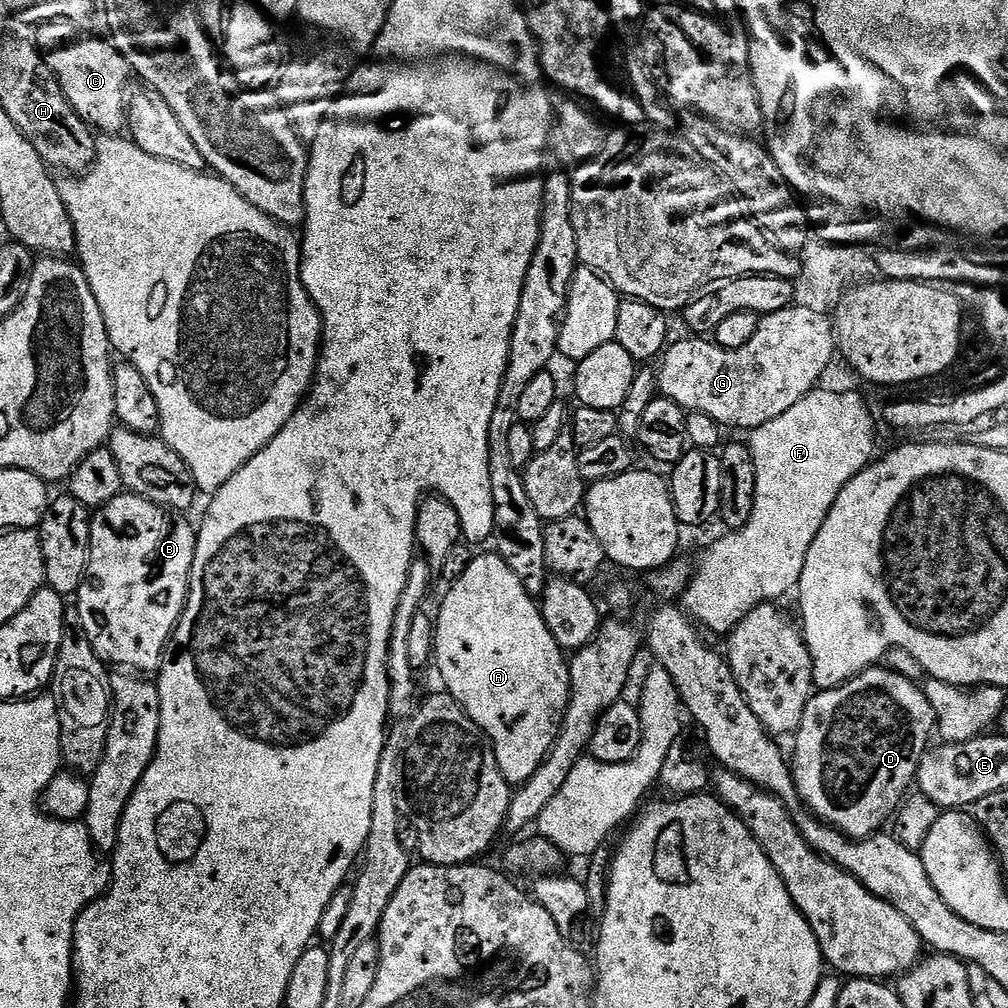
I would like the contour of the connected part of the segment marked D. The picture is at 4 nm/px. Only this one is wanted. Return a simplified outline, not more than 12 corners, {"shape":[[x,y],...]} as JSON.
{"shape":[[868,666],[794,733],[807,811],[852,837],[895,817],[936,715]]}

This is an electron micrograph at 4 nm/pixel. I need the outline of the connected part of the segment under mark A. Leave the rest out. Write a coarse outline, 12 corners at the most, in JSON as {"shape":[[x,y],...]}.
{"shape":[[495,551],[434,616],[434,668],[506,782],[542,766],[569,661]]}

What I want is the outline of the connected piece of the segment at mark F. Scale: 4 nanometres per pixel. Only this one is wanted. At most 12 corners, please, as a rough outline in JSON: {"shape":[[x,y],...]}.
{"shape":[[817,387],[751,429],[754,514],[682,604],[727,634],[799,585],[873,463],[859,391]]}

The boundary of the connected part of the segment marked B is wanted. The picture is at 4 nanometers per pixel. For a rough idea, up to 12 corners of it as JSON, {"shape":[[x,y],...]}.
{"shape":[[141,496],[91,513],[74,600],[105,665],[155,673],[197,529]]}

